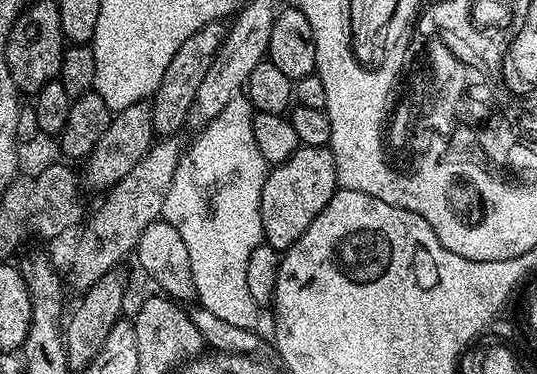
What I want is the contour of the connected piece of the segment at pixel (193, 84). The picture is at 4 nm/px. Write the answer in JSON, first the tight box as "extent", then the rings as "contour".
{"extent":[151,22,225,137],"contour":[[[212,22],[201,26],[185,42],[181,42],[177,54],[173,54],[173,62],[165,66],[165,78],[161,78],[159,89],[155,91],[151,105],[151,127],[160,137],[176,135],[187,123],[189,106],[193,106],[193,98],[197,90],[201,87],[201,81],[205,79],[205,74],[209,71],[209,66],[213,66],[213,58],[217,50],[223,45],[225,28],[222,23]]]}

